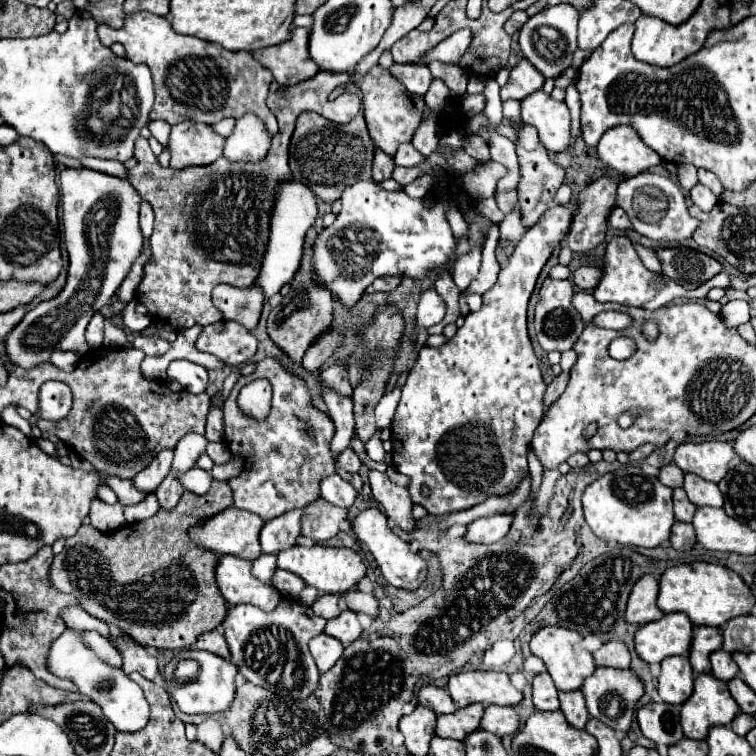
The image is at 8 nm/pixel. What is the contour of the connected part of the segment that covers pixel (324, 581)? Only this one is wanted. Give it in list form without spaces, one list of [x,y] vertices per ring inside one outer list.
[[[295,545],[293,549],[285,549],[277,555],[277,567],[295,573],[301,577],[307,585],[319,589],[321,593],[331,593],[331,595],[343,595],[349,589],[355,589],[357,583],[365,575],[365,565],[361,557],[347,547],[323,547],[323,545],[313,545],[313,547],[301,547]]]

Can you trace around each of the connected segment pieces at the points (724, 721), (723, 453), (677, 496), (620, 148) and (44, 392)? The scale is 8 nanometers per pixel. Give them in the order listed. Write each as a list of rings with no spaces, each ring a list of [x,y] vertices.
[[[697,675],[693,695],[681,707],[681,725],[685,737],[705,739],[715,725],[729,725],[739,713],[727,685],[713,675]]]
[[[721,441],[683,443],[675,451],[675,465],[679,469],[685,473],[695,473],[713,483],[719,483],[739,463],[741,459],[735,449]]]
[[[675,489],[673,491],[673,503],[675,503],[675,517],[677,517],[677,521],[691,523],[697,507],[691,505],[691,501],[687,499],[687,493],[683,489]]]
[[[629,125],[613,127],[603,133],[597,145],[597,155],[605,165],[629,177],[661,163],[659,155],[643,145],[639,133],[635,133],[635,129],[631,129]]]
[[[47,381],[41,387],[39,395],[39,415],[32,415],[29,423],[31,426],[36,424],[39,417],[49,421],[59,421],[67,417],[69,409],[71,409],[71,389],[65,383]]]

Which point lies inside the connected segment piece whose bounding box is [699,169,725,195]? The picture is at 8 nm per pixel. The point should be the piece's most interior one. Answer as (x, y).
(706, 178)

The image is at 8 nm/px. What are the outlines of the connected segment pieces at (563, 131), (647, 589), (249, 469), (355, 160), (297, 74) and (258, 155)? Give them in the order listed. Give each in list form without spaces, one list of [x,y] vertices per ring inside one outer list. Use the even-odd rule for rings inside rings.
[[[537,91],[523,99],[521,115],[527,125],[533,125],[539,131],[541,143],[549,151],[567,151],[571,143],[571,115],[565,103],[555,101],[543,91]]]
[[[653,575],[641,577],[629,595],[625,619],[637,625],[661,619],[665,613],[657,607],[657,593],[659,593],[659,581]]]
[[[261,359],[251,375],[239,377],[229,399],[225,401],[225,443],[231,453],[237,453],[245,459],[241,475],[229,481],[234,506],[269,521],[285,511],[301,509],[303,505],[317,501],[319,481],[335,473],[335,463],[329,449],[333,433],[335,425],[327,413],[313,407],[305,381],[289,375],[275,359]],[[255,379],[267,379],[273,389],[271,411],[267,419],[259,423],[253,417],[245,417],[243,411],[235,411],[241,387]]]
[[[305,111],[299,115],[295,133],[291,137],[289,167],[295,181],[307,185],[319,199],[331,205],[341,197],[345,187],[353,185],[355,181],[371,179],[373,155],[375,143],[367,133],[363,111],[359,111],[359,115],[345,125],[331,123],[319,113]]]
[[[295,27],[291,41],[285,41],[275,47],[259,49],[259,53],[253,53],[253,57],[267,69],[271,69],[275,81],[279,85],[297,85],[301,81],[311,79],[319,73],[319,65],[311,61],[307,41],[309,41],[311,29]]]
[[[245,113],[235,121],[235,129],[225,141],[223,157],[231,163],[255,163],[267,157],[269,147],[271,135],[267,133],[263,121],[259,121],[259,117],[255,117],[253,113]]]

